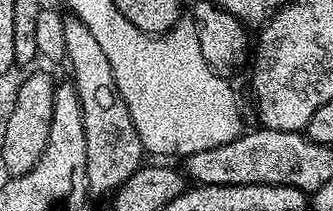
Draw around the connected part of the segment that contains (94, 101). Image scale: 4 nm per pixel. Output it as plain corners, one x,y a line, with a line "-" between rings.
73,16
65,17
66,66
72,69
70,81
78,92
78,104
82,104
82,128
86,132
86,186
96,194
111,195
134,172
138,172
146,158
138,128
130,120
130,108
114,84
114,72
107,56
102,52
98,39

